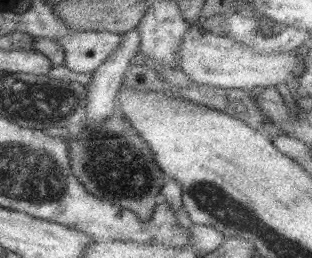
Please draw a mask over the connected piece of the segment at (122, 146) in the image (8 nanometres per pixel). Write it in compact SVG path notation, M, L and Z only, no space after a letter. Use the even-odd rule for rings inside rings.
M114 112L102 120L96 130L90 130L83 124L82 131L68 139L68 157L70 157L70 173L78 179L84 189L100 199L108 199L122 209L132 211L140 221L148 221L155 211L156 205L164 200L160 188L166 177L154 162L154 154L130 126L130 122Z

